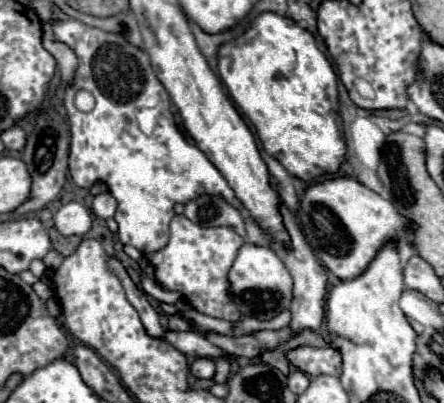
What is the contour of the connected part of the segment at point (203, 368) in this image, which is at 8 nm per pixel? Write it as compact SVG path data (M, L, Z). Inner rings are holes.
M197 359L191 365L191 373L199 379L213 379L215 375L215 363L211 359Z

